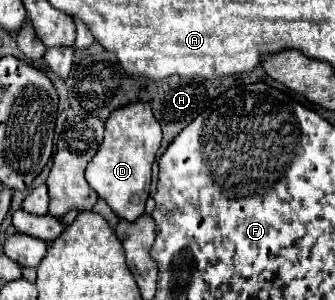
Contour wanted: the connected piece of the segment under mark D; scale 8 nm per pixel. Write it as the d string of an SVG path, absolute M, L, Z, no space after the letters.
M143 101L127 103L115 109L105 121L105 137L99 151L89 161L85 179L101 199L125 221L135 221L145 211L145 199L151 187L151 165L161 145L161 127L151 105Z

